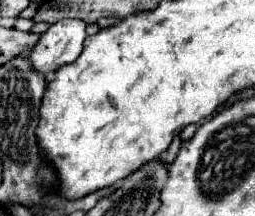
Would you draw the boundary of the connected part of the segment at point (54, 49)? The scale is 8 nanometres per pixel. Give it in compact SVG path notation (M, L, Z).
M67 18L67 20L59 20L57 24L51 24L49 30L41 34L39 42L27 56L31 66L39 74L47 76L51 70L57 70L77 60L77 56L83 50L83 40L87 36L85 28L87 24L75 18Z

